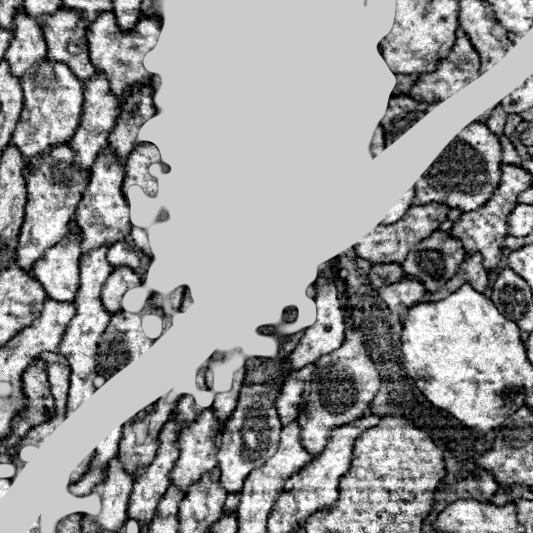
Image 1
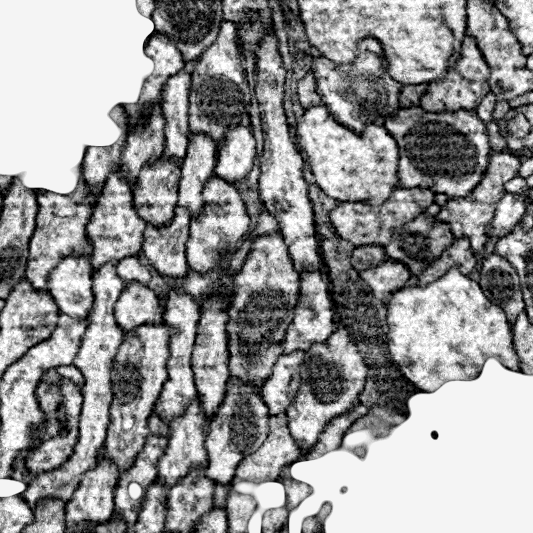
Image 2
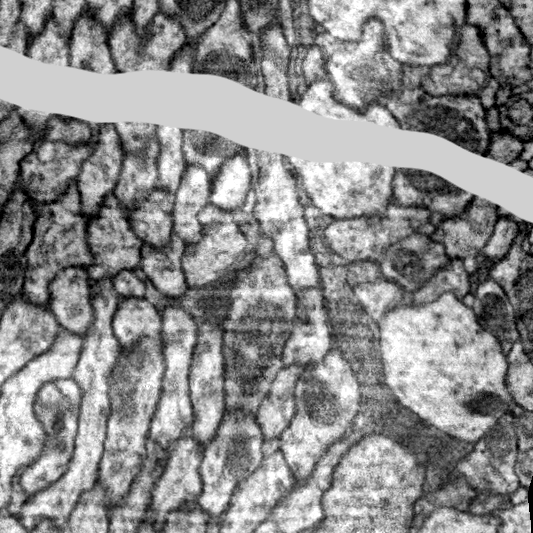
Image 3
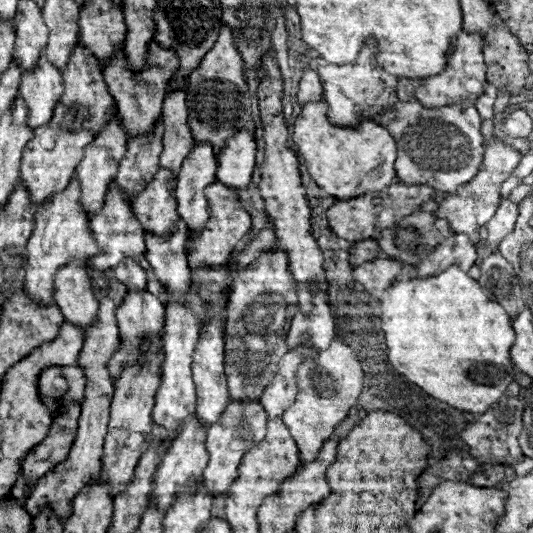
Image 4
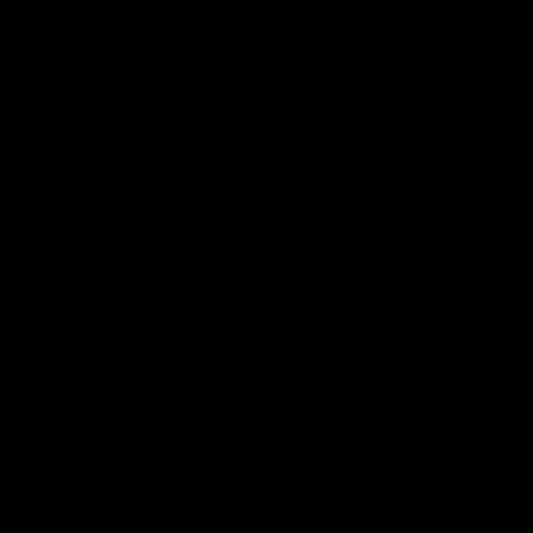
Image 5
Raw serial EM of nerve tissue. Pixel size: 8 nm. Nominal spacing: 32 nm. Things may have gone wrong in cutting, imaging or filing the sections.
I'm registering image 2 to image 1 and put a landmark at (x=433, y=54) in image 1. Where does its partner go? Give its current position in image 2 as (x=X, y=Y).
(x=443, y=65)

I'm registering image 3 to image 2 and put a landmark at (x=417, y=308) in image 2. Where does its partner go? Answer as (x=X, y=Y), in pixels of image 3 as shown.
(x=412, y=332)

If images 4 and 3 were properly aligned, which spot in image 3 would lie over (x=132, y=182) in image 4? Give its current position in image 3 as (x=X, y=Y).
(x=128, y=200)

